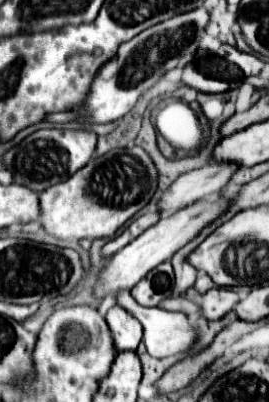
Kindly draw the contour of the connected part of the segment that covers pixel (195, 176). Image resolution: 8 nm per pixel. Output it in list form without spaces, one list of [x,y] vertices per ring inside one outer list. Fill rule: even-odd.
[[[211,162],[203,168],[185,172],[163,194],[161,202],[157,204],[157,210],[161,210],[165,216],[165,214],[173,214],[173,212],[189,206],[191,202],[213,196],[213,194],[221,192],[221,188],[229,182],[229,178],[237,170],[239,170],[239,166],[233,166],[233,162]]]

